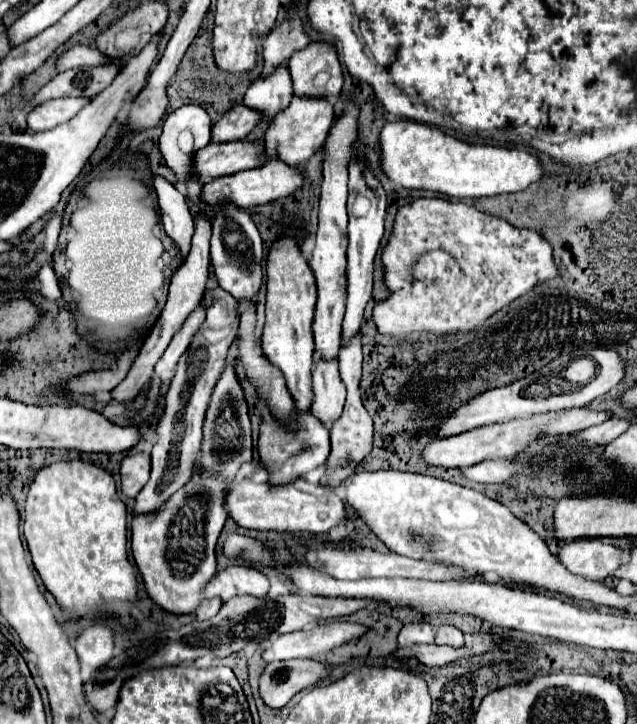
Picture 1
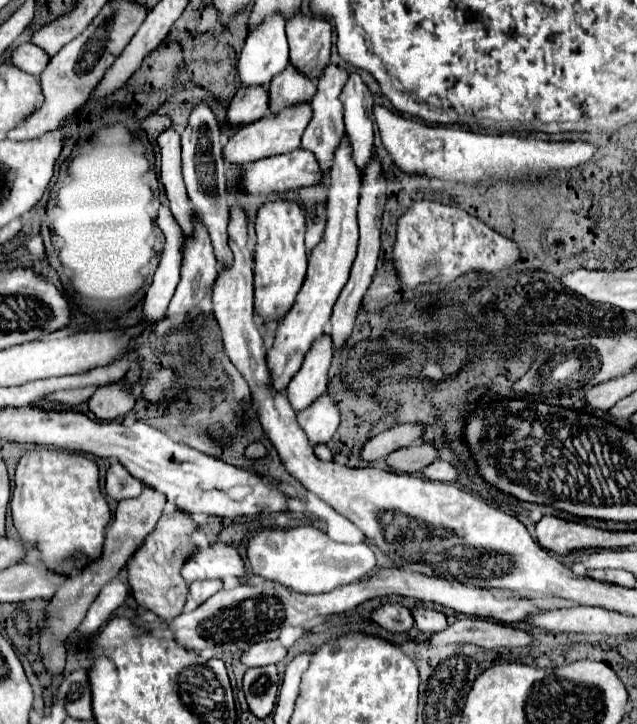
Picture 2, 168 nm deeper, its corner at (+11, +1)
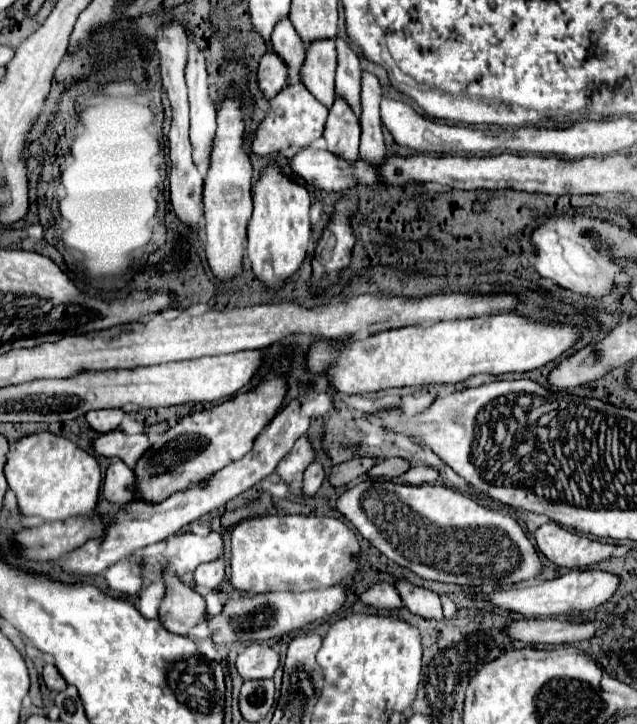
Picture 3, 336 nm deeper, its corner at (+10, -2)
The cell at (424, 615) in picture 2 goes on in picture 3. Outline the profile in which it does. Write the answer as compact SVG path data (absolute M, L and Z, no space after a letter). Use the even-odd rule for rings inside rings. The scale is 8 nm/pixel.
M400 581L396 587L398 587L398 593L400 593L404 605L410 609L410 613L420 615L428 621L442 621L444 619L440 597L436 593L414 587L406 581Z

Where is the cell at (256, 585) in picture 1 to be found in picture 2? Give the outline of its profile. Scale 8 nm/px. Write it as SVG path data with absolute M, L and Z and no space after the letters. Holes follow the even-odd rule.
M215 542L207 548L197 548L181 568L181 576L189 582L205 578L241 578L245 574L243 560L237 548Z

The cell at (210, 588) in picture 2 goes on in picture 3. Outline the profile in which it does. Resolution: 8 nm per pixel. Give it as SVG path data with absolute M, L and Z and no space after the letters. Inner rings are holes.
M222 559L200 565L194 572L196 587L200 587L202 591L206 589L216 589L226 577L226 563Z

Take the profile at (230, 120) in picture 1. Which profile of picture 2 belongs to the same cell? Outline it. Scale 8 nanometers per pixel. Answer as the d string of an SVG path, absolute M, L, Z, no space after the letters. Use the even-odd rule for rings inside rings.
M243 86L227 108L231 124L249 124L269 110L269 90L265 86Z

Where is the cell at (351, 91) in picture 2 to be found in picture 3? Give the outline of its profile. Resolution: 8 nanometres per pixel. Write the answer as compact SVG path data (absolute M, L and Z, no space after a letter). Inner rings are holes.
M336 39L338 49L338 71L336 71L336 91L346 99L354 115L362 115L360 107L360 87L362 87L362 69L360 59L354 49L350 49L342 39Z

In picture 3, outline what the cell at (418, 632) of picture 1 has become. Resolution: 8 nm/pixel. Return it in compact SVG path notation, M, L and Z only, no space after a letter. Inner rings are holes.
M376 583L360 599L362 599L364 605L370 605L370 607L374 607L378 611L384 611L384 609L398 611L402 607L398 591L392 585L386 585L386 583Z

